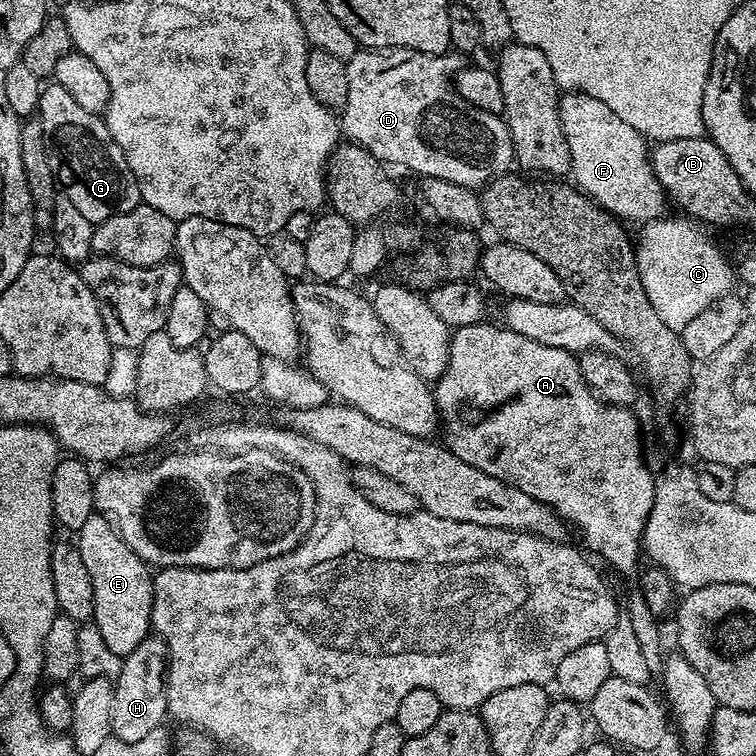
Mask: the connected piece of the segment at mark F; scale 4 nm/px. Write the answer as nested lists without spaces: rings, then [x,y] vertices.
[[[572,90],[559,99],[560,121],[572,159],[570,176],[575,187],[621,221],[661,219],[665,215],[666,197],[664,187],[652,172],[646,137],[634,130],[634,126],[626,126],[618,114],[585,92]]]

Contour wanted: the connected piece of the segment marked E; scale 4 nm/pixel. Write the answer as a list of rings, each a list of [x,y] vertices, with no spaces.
[[[93,514],[86,518],[78,533],[78,547],[82,562],[86,562],[86,570],[90,570],[90,582],[94,586],[91,623],[98,626],[98,634],[102,634],[102,642],[106,642],[106,650],[121,658],[128,656],[150,636],[153,573],[149,565],[138,558],[130,546],[126,546],[107,515]]]

